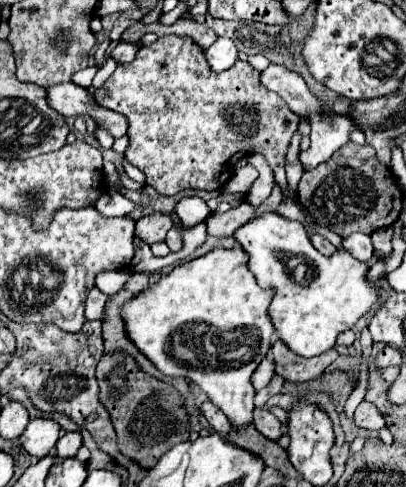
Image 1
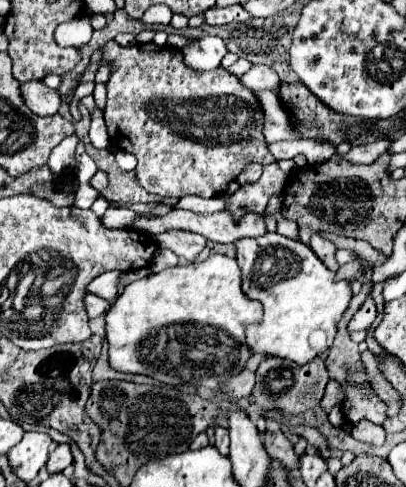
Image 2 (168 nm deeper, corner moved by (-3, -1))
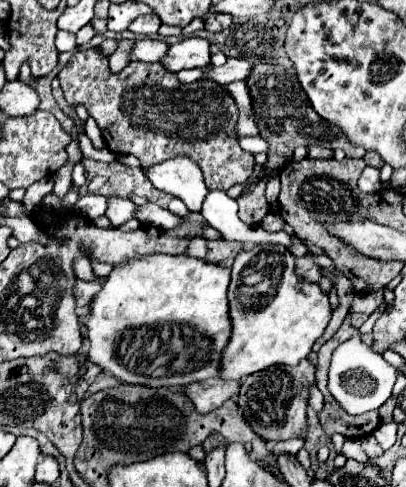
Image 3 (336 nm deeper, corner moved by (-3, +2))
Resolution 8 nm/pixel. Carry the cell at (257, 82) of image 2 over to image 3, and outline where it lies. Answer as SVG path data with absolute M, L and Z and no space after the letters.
M227 58L227 62L223 66L209 66L205 78L215 82L215 84L229 84L235 80L245 80L249 76L251 64L247 60L235 60L235 58Z

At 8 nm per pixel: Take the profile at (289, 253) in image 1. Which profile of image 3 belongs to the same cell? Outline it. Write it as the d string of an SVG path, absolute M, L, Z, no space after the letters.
M273 244L255 246L249 252L241 250L239 256L235 258L235 264L231 268L231 282L227 290L229 316L231 316L231 340L223 350L221 372L219 372L223 380L241 380L245 376L251 376L275 364L295 366L299 360L307 358L313 342L327 328L331 318L331 306L327 294L321 292L317 284L307 284L307 294L305 294L303 284L295 276L293 266L295 266L293 254L287 248L273 246Z

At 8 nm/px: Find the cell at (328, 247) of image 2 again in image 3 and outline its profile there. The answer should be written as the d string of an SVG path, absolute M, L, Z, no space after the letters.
M307 254L305 258L299 258L299 260L295 262L295 272L299 272L299 278L301 278L301 280L307 280L307 282L317 282L317 280L321 278L319 266L313 264L313 260L311 260L309 254Z

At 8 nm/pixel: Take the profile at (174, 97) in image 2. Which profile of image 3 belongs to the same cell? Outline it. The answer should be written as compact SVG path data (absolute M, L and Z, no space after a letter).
M95 48L77 50L69 64L59 72L61 90L69 106L83 104L89 116L97 122L105 146L117 154L135 156L143 168L159 164L161 160L169 160L173 156L189 156L205 176L205 184L209 190L229 190L233 184L245 184L253 172L255 160L253 154L243 152L237 144L237 106L235 100L215 82L197 80L193 84L181 84L175 74L165 72L165 68L155 62L129 62L121 74L111 74L107 58L99 54Z

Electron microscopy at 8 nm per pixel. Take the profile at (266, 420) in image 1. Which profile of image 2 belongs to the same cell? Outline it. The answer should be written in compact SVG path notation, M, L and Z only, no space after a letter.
M265 431L265 449L269 457L283 461L289 471L299 465L299 457L293 451L293 443L283 435L283 431Z

